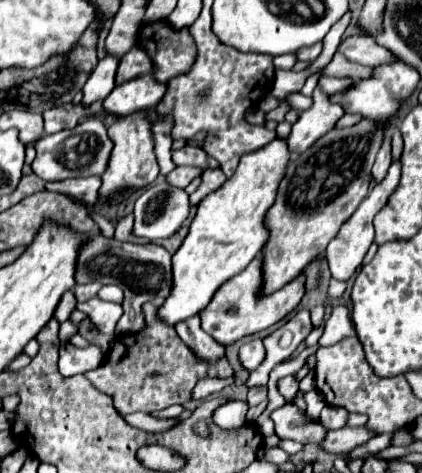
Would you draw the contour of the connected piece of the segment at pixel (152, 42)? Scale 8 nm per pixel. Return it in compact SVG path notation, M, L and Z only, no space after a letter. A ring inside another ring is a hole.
M168 22L142 26L140 44L156 66L156 80L168 82L172 76L188 72L196 60L196 46L188 28L176 32Z

